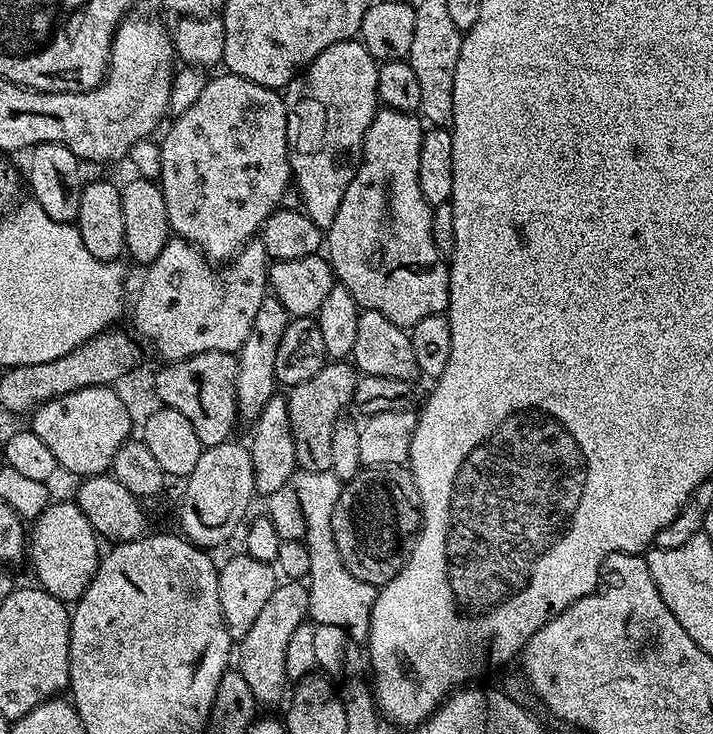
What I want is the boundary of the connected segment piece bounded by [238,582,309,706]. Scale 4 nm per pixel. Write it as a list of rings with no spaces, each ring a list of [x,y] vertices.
[[[280,582],[277,583],[274,594],[262,606],[262,611],[258,618],[254,618],[254,623],[250,625],[249,632],[238,641],[238,656],[240,652],[240,664],[238,671],[242,678],[250,686],[250,694],[256,699],[257,705],[276,704],[280,699],[283,701],[286,696],[284,687],[290,684],[290,677],[286,670],[286,646],[290,646],[290,638],[294,638],[294,630],[298,630],[301,624],[309,619],[308,614],[308,590],[300,582]]]

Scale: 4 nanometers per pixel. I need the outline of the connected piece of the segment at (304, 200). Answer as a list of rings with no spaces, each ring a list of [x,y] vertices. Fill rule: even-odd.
[[[359,39],[343,40],[318,54],[308,64],[308,67],[301,71],[299,76],[295,76],[289,82],[288,87],[283,89],[284,105],[288,111],[288,166],[291,179],[294,181],[294,190],[300,195],[299,207],[303,213],[312,219],[321,230],[326,230],[334,222],[338,214],[338,206],[342,206],[342,198],[346,198],[346,186],[354,178],[354,174],[360,165],[360,159],[364,153],[364,139],[370,130],[370,122],[375,118],[380,104],[380,95],[378,94],[378,62],[366,50],[366,46],[360,43]]]

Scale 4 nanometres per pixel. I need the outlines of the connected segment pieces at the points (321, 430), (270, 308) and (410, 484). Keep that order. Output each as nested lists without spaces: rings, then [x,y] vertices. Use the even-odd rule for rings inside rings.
[[[328,362],[322,370],[318,370],[318,374],[314,374],[314,378],[287,389],[288,417],[294,434],[296,463],[300,468],[332,471],[330,457],[334,426],[345,415],[344,407],[352,404],[357,379],[357,369],[351,363]]]
[[[269,294],[264,297],[254,323],[250,325],[250,335],[246,342],[242,342],[236,356],[236,415],[241,421],[255,422],[262,414],[262,406],[266,406],[266,402],[270,402],[270,398],[277,395],[278,381],[274,374],[274,361],[289,319],[286,306],[278,302],[276,295]]]
[[[389,466],[361,470],[353,480],[347,481],[341,487],[338,506],[334,506],[334,546],[338,548],[346,570],[350,570],[354,578],[373,586],[383,586],[399,574],[410,558],[412,547],[416,545],[416,537],[420,535],[421,523],[420,491],[407,467]]]

